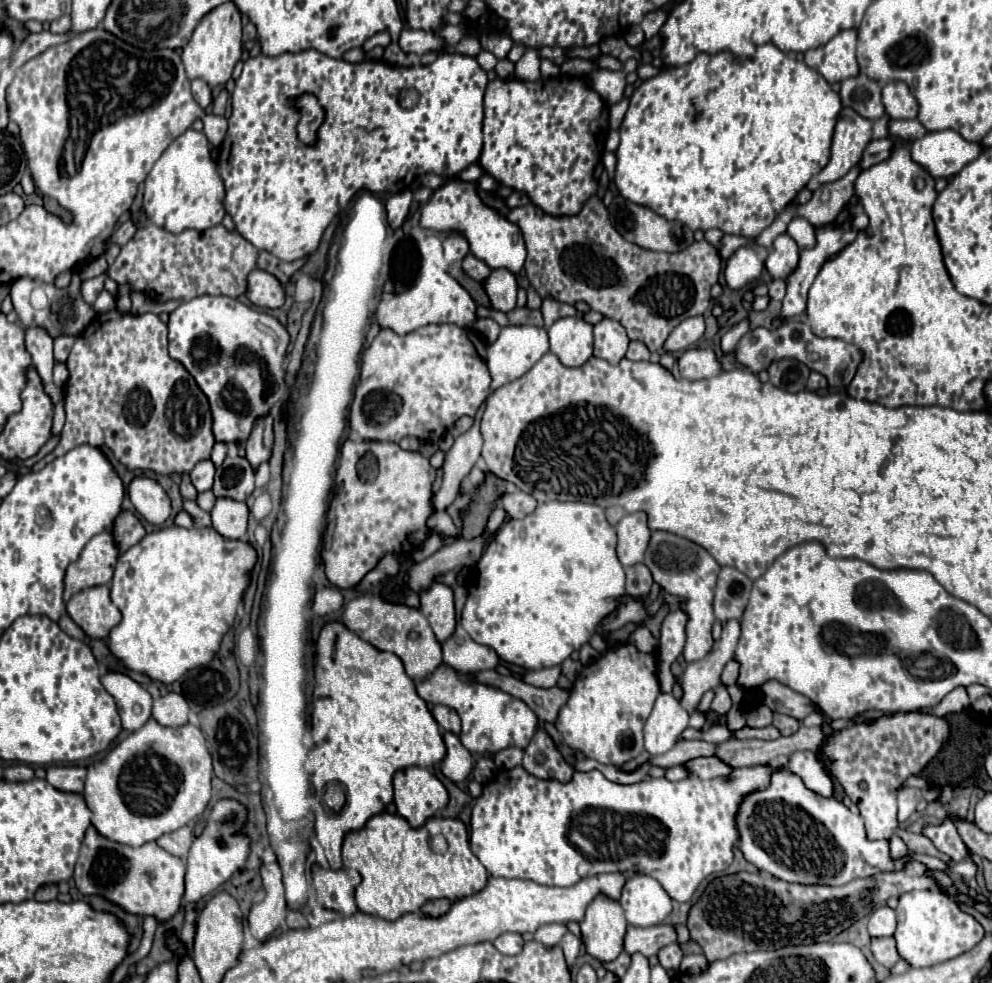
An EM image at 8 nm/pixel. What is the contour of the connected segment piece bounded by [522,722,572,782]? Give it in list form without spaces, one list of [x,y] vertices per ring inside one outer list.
[[[538,724],[538,730],[530,744],[524,748],[522,766],[536,778],[552,778],[560,782],[568,782],[572,778],[572,768],[562,758],[560,750],[556,748],[554,740],[546,732],[544,724]]]

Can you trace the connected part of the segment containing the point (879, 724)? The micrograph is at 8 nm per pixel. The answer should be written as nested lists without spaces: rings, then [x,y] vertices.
[[[896,712],[880,716],[870,724],[860,722],[850,728],[836,730],[824,740],[820,754],[828,764],[828,772],[860,808],[870,840],[892,838],[898,828],[898,790],[940,752],[948,736],[950,726],[946,718],[924,712]]]

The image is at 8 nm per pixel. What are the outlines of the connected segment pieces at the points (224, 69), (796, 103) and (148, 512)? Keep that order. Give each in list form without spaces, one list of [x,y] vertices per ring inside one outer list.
[[[226,2],[226,4],[220,4],[218,8],[210,10],[200,20],[190,42],[184,46],[184,52],[182,52],[182,62],[186,66],[188,78],[190,80],[202,78],[210,86],[226,84],[232,76],[236,62],[242,56],[242,40],[240,38],[242,38],[242,14],[238,12],[234,2]]]
[[[764,44],[756,50],[754,58],[738,60],[730,52],[718,52],[718,54],[698,54],[690,64],[668,68],[666,72],[644,80],[630,98],[630,108],[624,116],[624,122],[620,126],[620,146],[616,150],[616,188],[620,194],[636,204],[642,204],[666,220],[678,220],[686,224],[690,230],[710,230],[718,228],[724,234],[736,234],[746,238],[756,238],[762,234],[764,228],[768,228],[774,218],[798,196],[798,192],[808,184],[808,180],[818,174],[828,158],[830,158],[830,140],[834,132],[834,124],[840,112],[840,98],[830,88],[830,84],[812,68],[808,68],[804,62],[798,62],[794,58],[788,58],[782,50],[778,50],[774,44]]]
[[[136,476],[128,484],[128,498],[150,524],[160,526],[170,516],[170,498],[164,488],[148,476]]]

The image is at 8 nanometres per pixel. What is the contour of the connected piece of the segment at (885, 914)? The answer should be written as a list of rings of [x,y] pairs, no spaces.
[[[880,906],[870,914],[870,920],[868,920],[870,936],[884,938],[884,936],[892,936],[894,930],[896,930],[896,914],[892,908]]]

